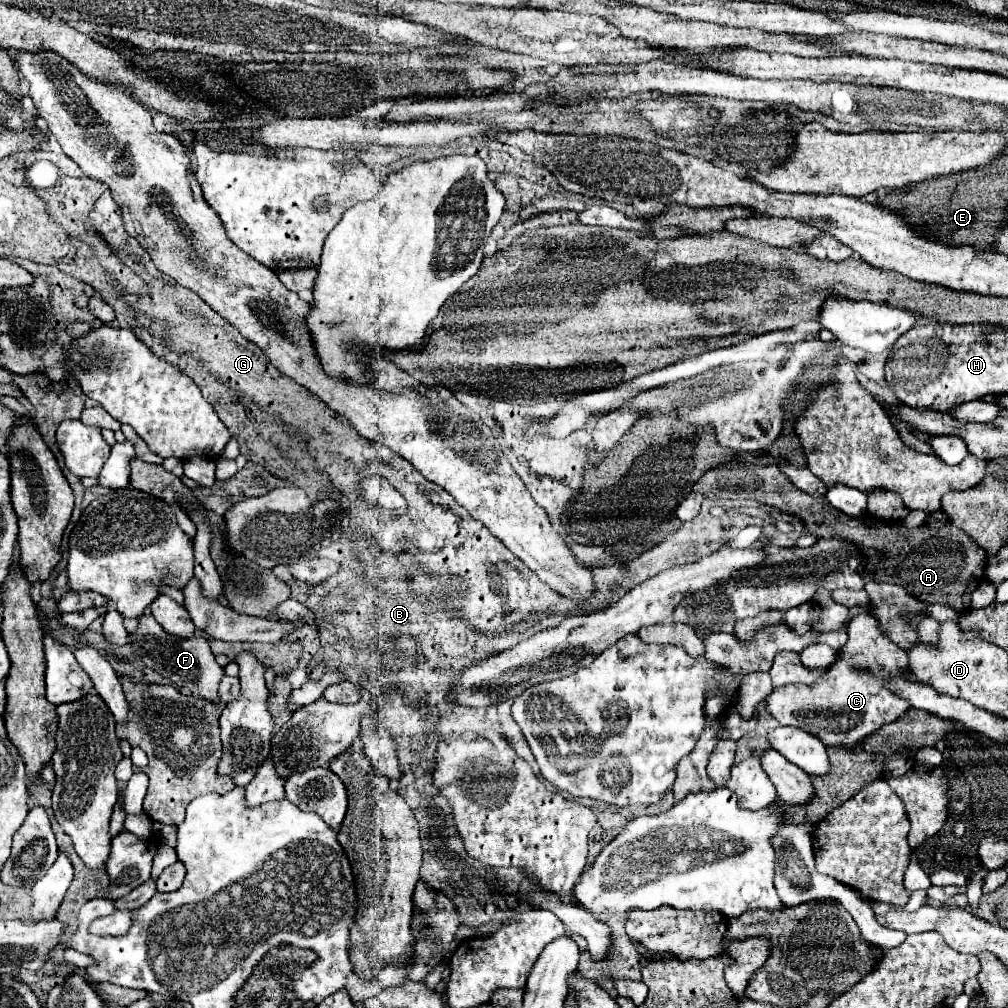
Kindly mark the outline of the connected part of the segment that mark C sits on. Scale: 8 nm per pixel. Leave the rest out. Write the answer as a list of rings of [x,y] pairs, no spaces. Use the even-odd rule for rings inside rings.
[[[862,613],[852,619],[848,627],[848,643],[840,649],[840,655],[824,675],[824,681],[812,685],[790,683],[788,687],[772,689],[772,693],[764,699],[766,713],[780,721],[780,725],[800,727],[816,735],[826,745],[844,743],[846,747],[852,747],[882,725],[896,721],[900,715],[912,709],[906,699],[884,687],[884,681],[890,679],[908,679],[906,671],[908,653],[896,647],[884,633],[880,633],[880,629],[876,629],[876,619],[872,619],[872,615]]]

